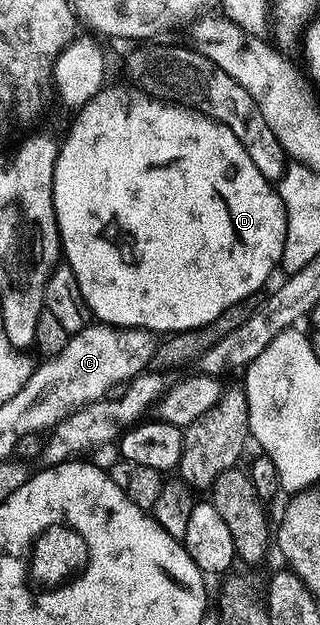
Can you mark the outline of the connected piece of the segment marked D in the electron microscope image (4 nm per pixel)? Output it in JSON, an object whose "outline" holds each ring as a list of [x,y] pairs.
{"outline":[[[102,86],[93,98],[74,113],[77,115],[65,139],[60,139],[54,164],[53,196],[63,262],[75,274],[88,313],[98,323],[107,326],[138,326],[141,330],[152,330],[161,336],[179,330],[198,330],[214,322],[227,308],[231,308],[231,304],[239,304],[245,298],[254,297],[258,293],[256,290],[272,276],[273,269],[278,269],[284,250],[284,207],[274,183],[268,182],[263,172],[255,168],[255,160],[247,156],[247,148],[235,140],[235,132],[231,132],[231,128],[219,124],[207,114],[200,114],[198,110],[162,100],[146,94],[140,88],[129,86]]]}

